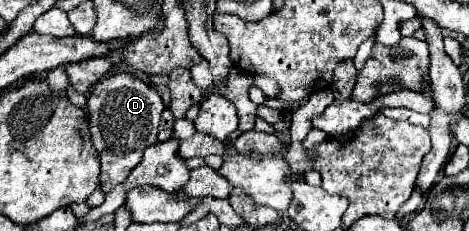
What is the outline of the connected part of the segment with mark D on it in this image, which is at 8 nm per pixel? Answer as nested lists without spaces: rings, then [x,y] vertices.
[[[118,73],[98,81],[88,97],[88,117],[92,145],[102,163],[100,191],[108,193],[114,185],[124,183],[128,173],[142,161],[142,151],[158,139],[158,123],[164,111],[160,93],[130,73]]]

